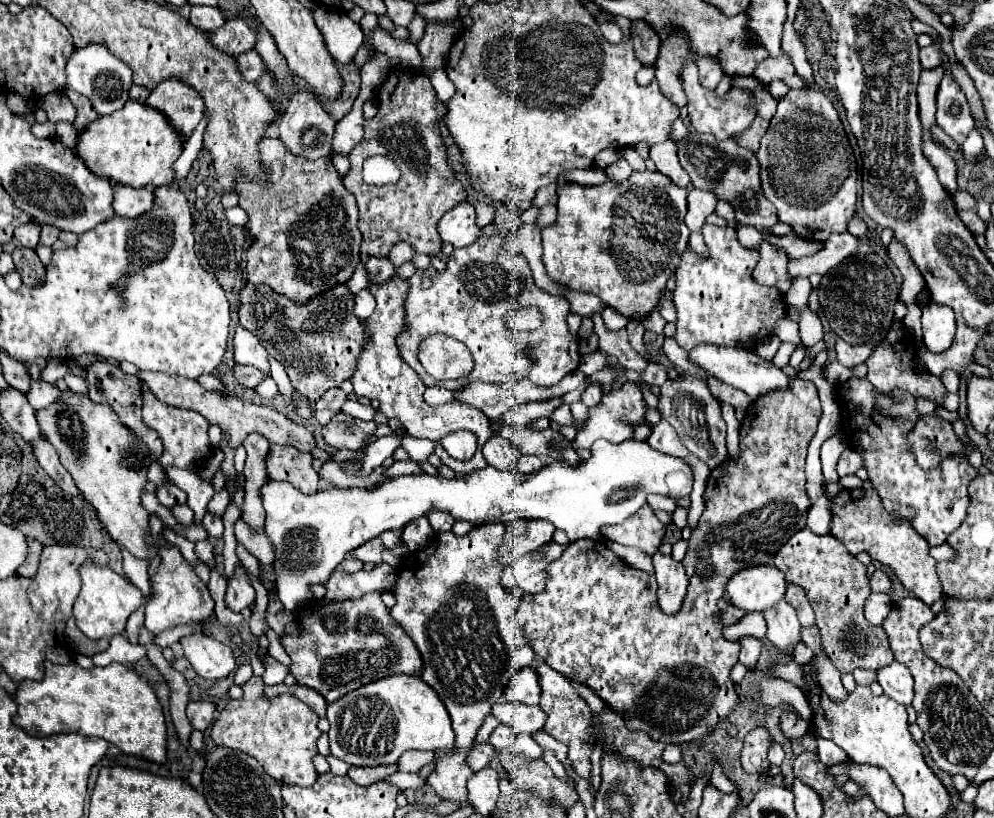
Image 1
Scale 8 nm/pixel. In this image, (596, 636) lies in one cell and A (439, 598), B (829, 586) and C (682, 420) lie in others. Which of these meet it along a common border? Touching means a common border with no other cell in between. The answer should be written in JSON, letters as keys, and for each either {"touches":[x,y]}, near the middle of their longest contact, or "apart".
{"A":{"touches":[523,631]},"B":{"touches":[786,542]},"C":{"touches":[719,465]}}

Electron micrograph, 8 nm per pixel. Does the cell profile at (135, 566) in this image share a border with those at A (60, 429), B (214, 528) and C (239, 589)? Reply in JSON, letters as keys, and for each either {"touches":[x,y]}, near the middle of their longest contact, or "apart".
{"A":{"touches":[137,558]},"B":"apart","C":"apart"}

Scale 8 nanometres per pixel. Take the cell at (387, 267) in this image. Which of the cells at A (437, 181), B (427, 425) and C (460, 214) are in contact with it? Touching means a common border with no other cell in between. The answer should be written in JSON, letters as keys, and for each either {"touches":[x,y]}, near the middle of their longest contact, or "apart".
{"A":{"touches":[375,255]},"B":{"touches":[382,282]},"C":"apart"}

